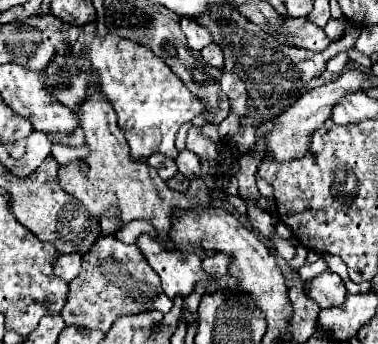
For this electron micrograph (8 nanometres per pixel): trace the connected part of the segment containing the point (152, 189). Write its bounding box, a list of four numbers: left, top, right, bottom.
[59,92,211,250]

